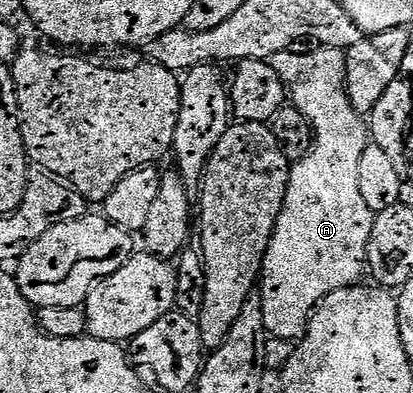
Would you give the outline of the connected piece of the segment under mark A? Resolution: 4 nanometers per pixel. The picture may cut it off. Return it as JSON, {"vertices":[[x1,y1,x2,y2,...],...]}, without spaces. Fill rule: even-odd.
{"vertices":[[318,46,315,49,315,52,294,52,298,50,278,52,268,61,282,80,282,85,288,93,289,103,304,116,313,128,313,143,304,152,301,160,291,167,290,181,288,182,288,190,284,198,284,206,280,210,280,218,274,227,274,233,272,234,270,245,266,251,266,257,262,263,262,275,260,277,260,295,262,297,266,331,273,339,289,340,291,342,297,342,306,335,306,328,310,324,310,317,314,315,315,308,322,303,322,300,328,298,328,294,336,294,336,290,355,287,361,281,358,279,364,276,364,273,367,271,366,251,368,250,368,238,372,238,372,226,374,225,374,217,376,215,368,206,368,202,364,202,363,196,360,195,360,154,364,154,368,143,368,128,364,123,363,117,353,108,352,102,349,101,349,96,346,93,346,53,341,48,331,48,329,46]]}

